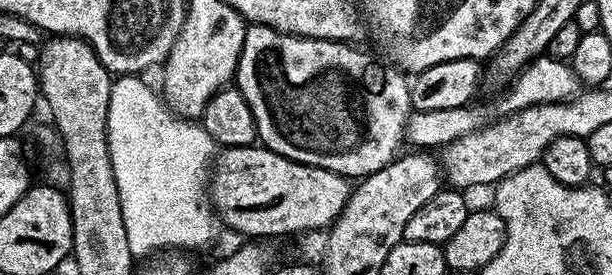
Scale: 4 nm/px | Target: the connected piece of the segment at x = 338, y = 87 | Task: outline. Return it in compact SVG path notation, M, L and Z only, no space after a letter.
M255 24L248 26L248 31L246 32L246 40L242 44L242 56L238 60L238 64L236 65L236 76L234 79L235 89L238 89L242 92L242 96L246 96L246 104L250 104L250 112L254 112L254 124L256 125L256 137L259 139L263 145L267 146L268 149L273 150L274 152L278 152L282 156L286 156L290 160L294 160L295 162L301 162L302 164L306 164L307 166L317 166L318 168L326 168L330 172L334 172L335 174L342 174L345 178L349 180L363 180L368 177L369 174L373 174L374 172L378 172L383 168L386 163L392 161L393 158L397 157L398 151L401 149L402 143L405 141L404 137L404 129L408 126L408 115L413 113L412 109L412 101L410 100L410 92L408 91L408 87L410 85L409 79L405 77L403 73L395 65L387 64L388 66L383 66L382 63L379 62L376 58L371 58L370 55L367 54L364 50L359 50L358 47L352 46L356 44L349 44L344 40L337 40L334 38L304 38L300 34L284 34L280 30L275 30L274 28L270 28L269 26L257 26Z

